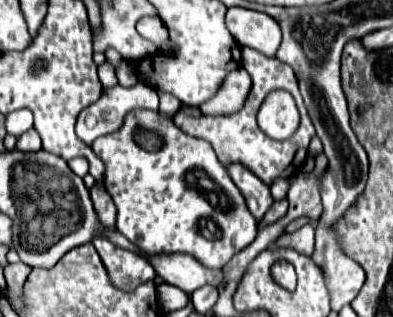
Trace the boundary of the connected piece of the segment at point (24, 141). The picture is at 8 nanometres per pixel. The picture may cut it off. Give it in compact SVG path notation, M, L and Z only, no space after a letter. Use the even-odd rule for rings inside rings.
M29 129L27 133L23 133L23 135L17 139L17 149L19 149L19 151L39 151L39 149L41 149L39 133L35 133L35 129Z

